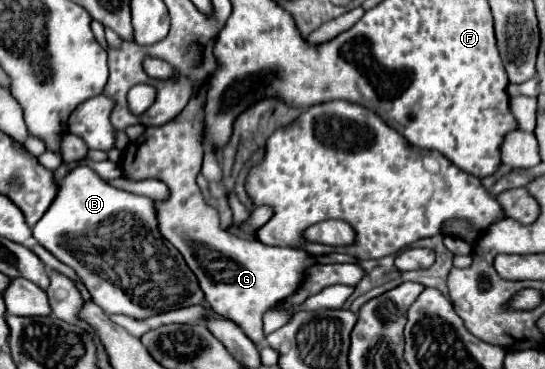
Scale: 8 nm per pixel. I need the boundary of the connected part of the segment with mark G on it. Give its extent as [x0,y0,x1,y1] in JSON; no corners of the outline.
[122,86,316,344]

